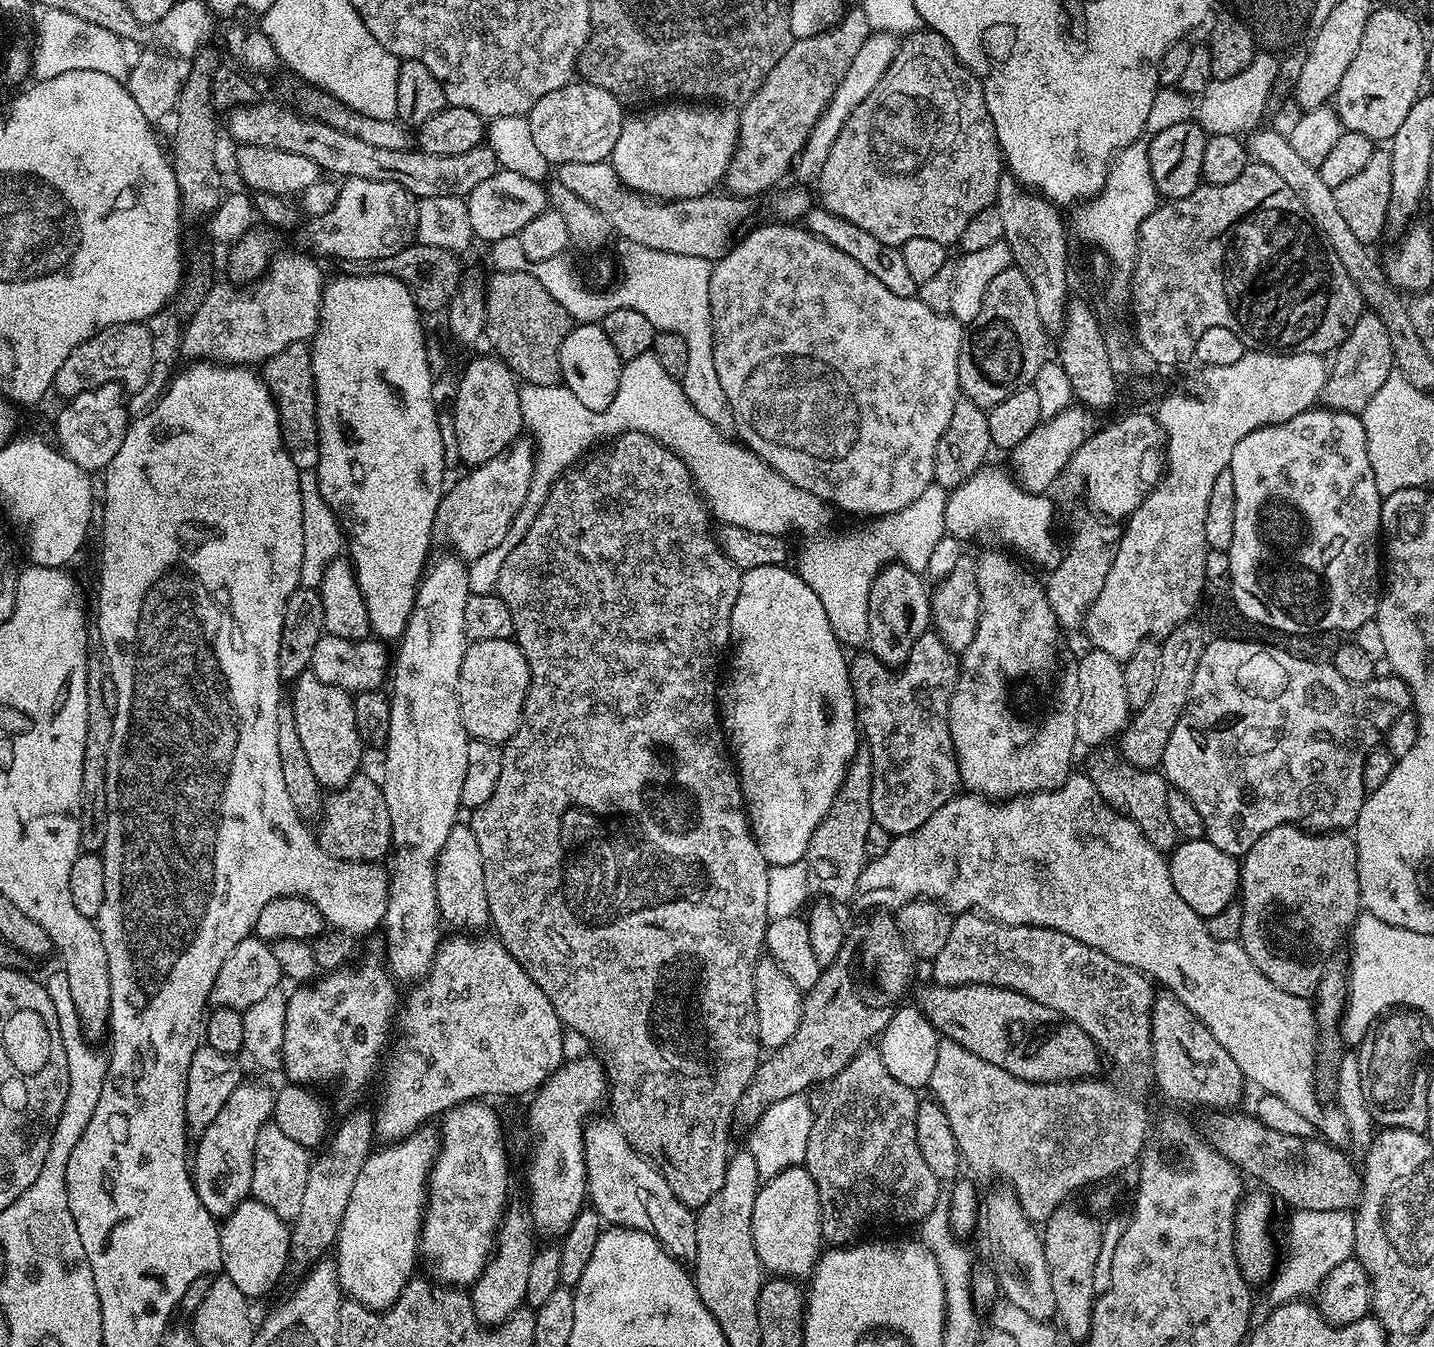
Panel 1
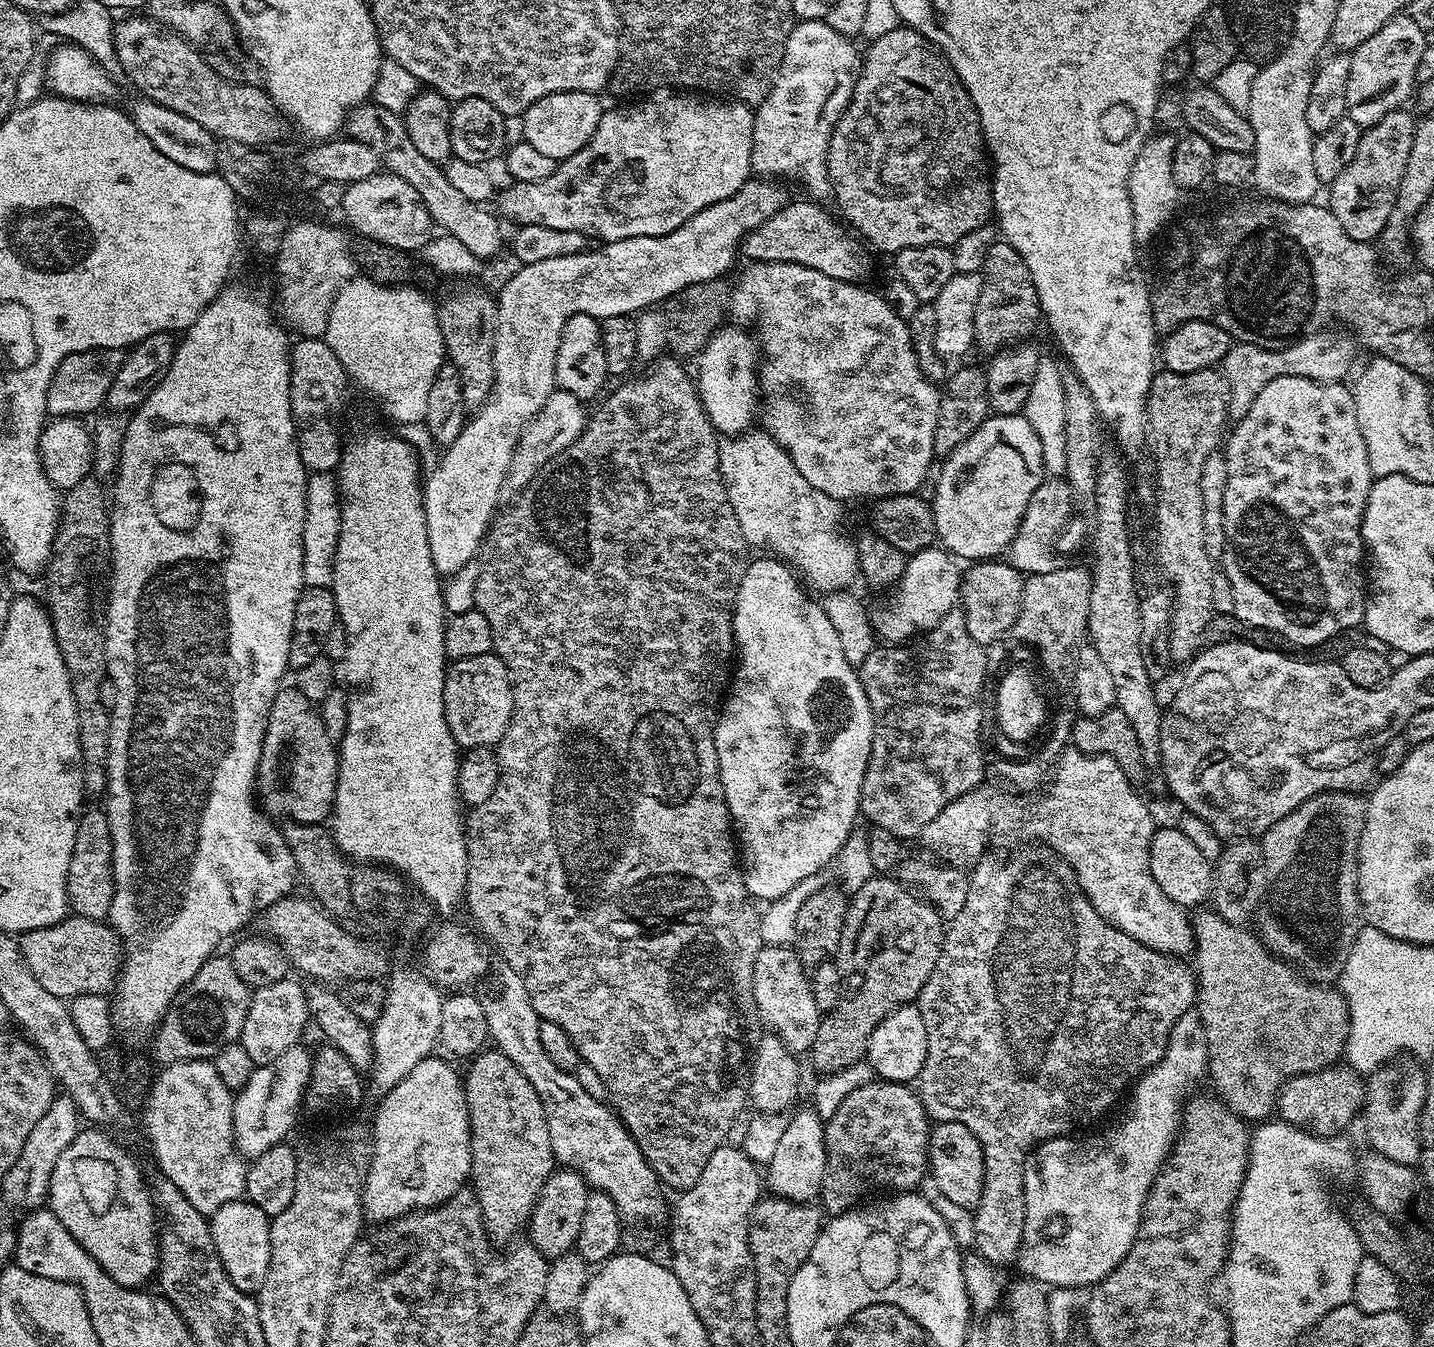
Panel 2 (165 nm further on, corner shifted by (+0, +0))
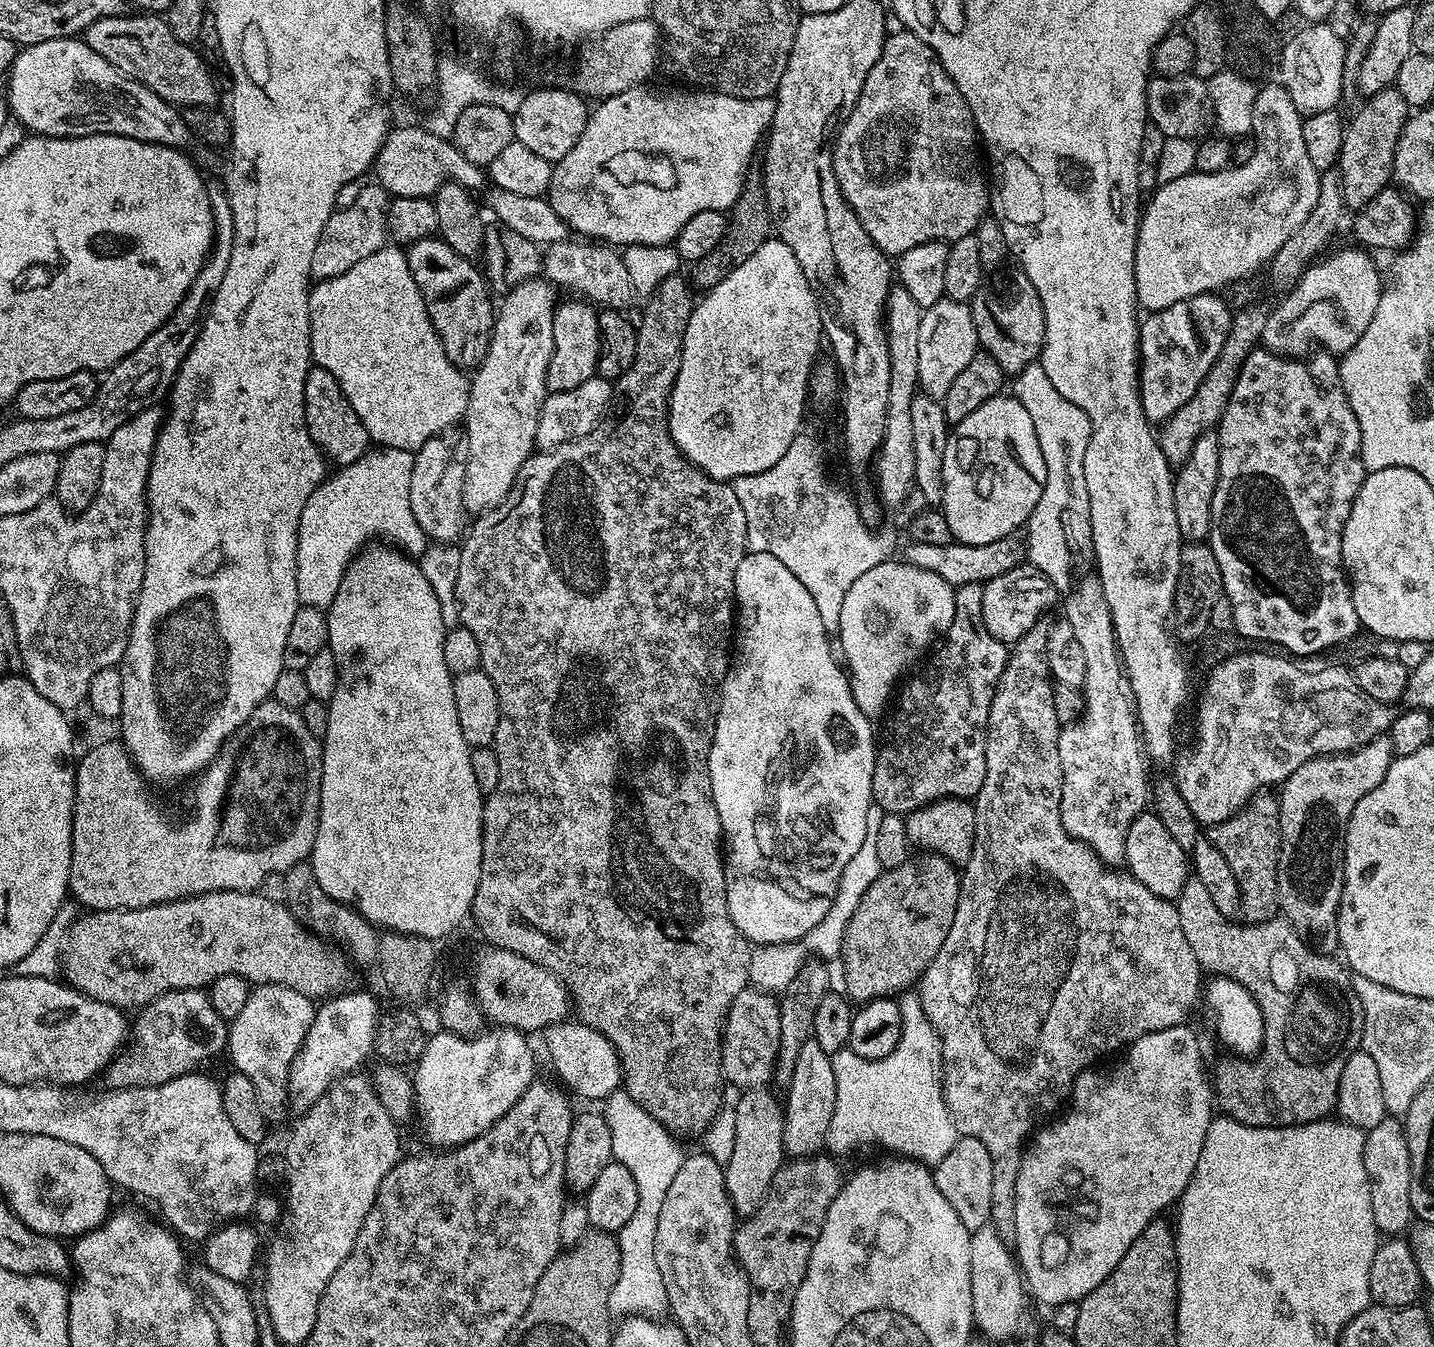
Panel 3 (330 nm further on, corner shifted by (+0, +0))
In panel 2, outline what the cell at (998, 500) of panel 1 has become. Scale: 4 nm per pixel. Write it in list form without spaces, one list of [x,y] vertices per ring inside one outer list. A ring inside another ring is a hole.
[[[1022,414],[989,415],[941,464],[936,497],[930,500],[939,543],[964,562],[991,560],[1007,553],[1034,490],[1046,479],[1042,442],[1038,442],[1034,426]]]

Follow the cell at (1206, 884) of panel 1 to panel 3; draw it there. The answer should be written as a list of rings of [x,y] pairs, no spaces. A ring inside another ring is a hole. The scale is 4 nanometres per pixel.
[[[1152,810],[1141,812],[1138,818],[1134,818],[1134,822],[1130,822],[1130,830],[1126,830],[1124,864],[1127,875],[1142,882],[1150,894],[1158,894],[1158,898],[1173,902],[1182,894],[1182,886],[1186,885],[1190,875],[1189,853],[1174,842],[1173,835]]]

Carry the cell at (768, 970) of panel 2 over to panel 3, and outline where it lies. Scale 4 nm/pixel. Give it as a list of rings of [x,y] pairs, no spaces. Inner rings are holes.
[[[749,986],[734,998],[724,1023],[722,1071],[724,1079],[736,1090],[762,1088],[773,1079],[776,1055],[780,1046],[782,1022],[780,1002],[773,993]]]

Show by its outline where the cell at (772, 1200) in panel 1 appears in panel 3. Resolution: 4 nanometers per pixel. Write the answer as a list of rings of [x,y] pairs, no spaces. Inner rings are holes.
[[[808,1040],[802,1050],[798,1050],[798,1059],[794,1061],[794,1078],[786,1086],[788,1097],[783,1097],[784,1105],[784,1151],[789,1157],[815,1156],[824,1148],[826,1130],[830,1130],[830,1118],[834,1118],[834,1098],[838,1086],[834,1082],[834,1060],[818,1046],[816,1040]]]

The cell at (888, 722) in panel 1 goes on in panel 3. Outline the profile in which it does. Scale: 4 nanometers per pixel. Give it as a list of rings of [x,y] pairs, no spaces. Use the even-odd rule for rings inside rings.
[[[961,584],[956,588],[954,622],[944,633],[939,647],[927,657],[928,665],[899,689],[883,721],[884,740],[882,736],[876,750],[872,799],[885,814],[907,814],[925,808],[935,800],[971,801],[978,790],[982,790],[982,778],[986,778],[986,729],[990,706],[1010,651],[1009,645],[986,630],[986,622],[982,620],[983,594],[983,584]]]

